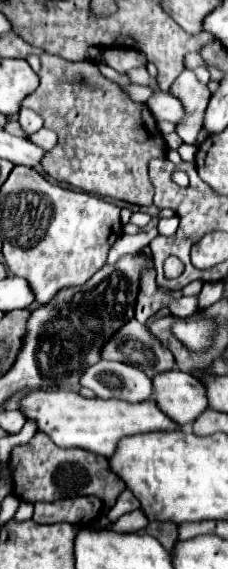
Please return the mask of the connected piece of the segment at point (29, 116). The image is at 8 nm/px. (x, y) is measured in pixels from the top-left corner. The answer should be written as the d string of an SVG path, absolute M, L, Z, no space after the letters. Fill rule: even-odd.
M21 109L19 112L18 122L28 135L36 133L36 131L42 127L42 123L44 123L42 117L31 109Z

